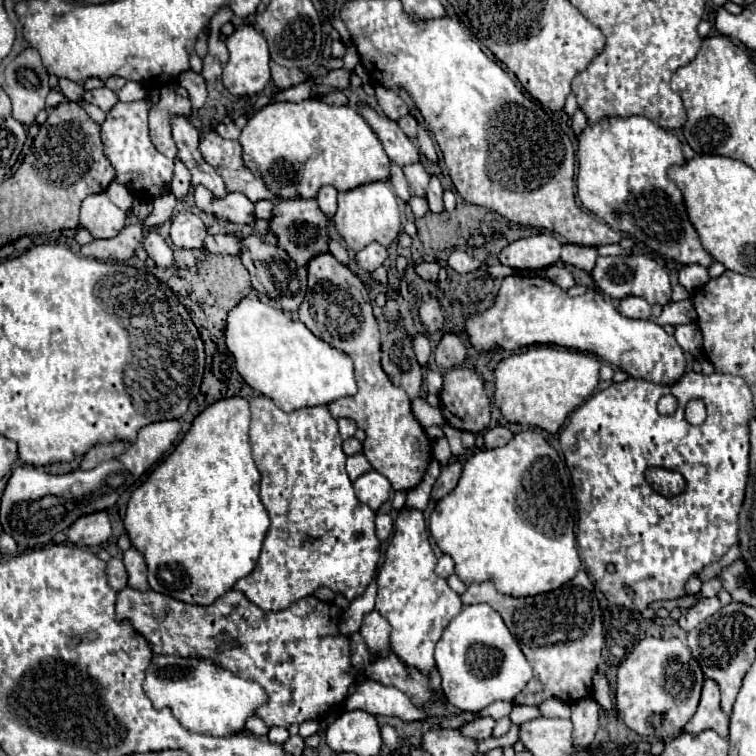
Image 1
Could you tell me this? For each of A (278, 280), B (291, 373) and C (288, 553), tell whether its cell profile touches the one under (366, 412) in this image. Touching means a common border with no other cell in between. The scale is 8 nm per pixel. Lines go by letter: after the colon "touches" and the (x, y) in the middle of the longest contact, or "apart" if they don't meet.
A: touches (306, 289)
B: touches (340, 350)
C: touches (330, 413)

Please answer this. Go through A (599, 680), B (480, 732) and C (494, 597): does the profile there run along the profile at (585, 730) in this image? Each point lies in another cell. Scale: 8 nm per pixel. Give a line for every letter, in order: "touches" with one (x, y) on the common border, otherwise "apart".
A: touches (596, 699)
B: apart
C: touches (580, 698)

